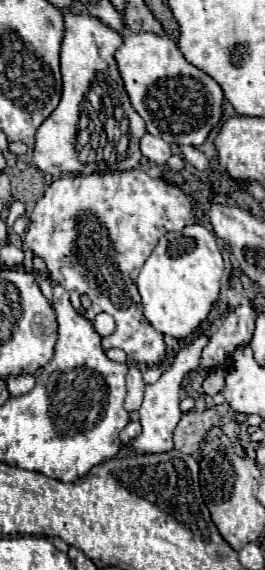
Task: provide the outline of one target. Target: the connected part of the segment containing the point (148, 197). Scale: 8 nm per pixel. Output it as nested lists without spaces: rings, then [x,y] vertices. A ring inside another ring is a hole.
[[[133,168],[129,172],[105,172],[105,174],[67,174],[63,178],[53,180],[51,186],[45,190],[45,194],[37,200],[29,216],[25,244],[33,250],[35,256],[39,256],[45,262],[49,278],[59,282],[71,294],[71,302],[75,310],[83,312],[89,320],[93,320],[99,312],[107,312],[115,318],[117,322],[115,332],[103,338],[105,350],[121,348],[137,364],[153,366],[155,362],[161,362],[167,356],[167,350],[165,350],[163,334],[155,332],[149,320],[143,316],[143,306],[135,284],[137,274],[163,234],[173,230],[183,230],[185,226],[191,224],[197,224],[191,198],[185,196],[181,188],[161,178],[155,180],[141,168]],[[67,226],[73,228],[73,240],[71,234],[67,238]],[[81,296],[91,298],[89,310],[81,308]]]

